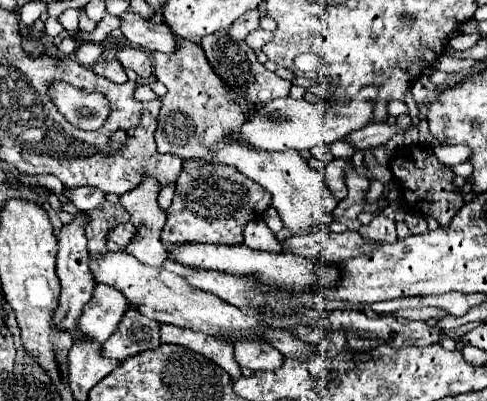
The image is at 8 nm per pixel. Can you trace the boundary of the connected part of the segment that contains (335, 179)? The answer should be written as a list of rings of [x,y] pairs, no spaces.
[[[333,159],[331,163],[325,165],[325,179],[327,179],[327,185],[329,189],[333,191],[335,199],[345,199],[347,197],[347,185],[345,185],[345,167],[355,167],[351,161],[345,161],[345,159]]]

